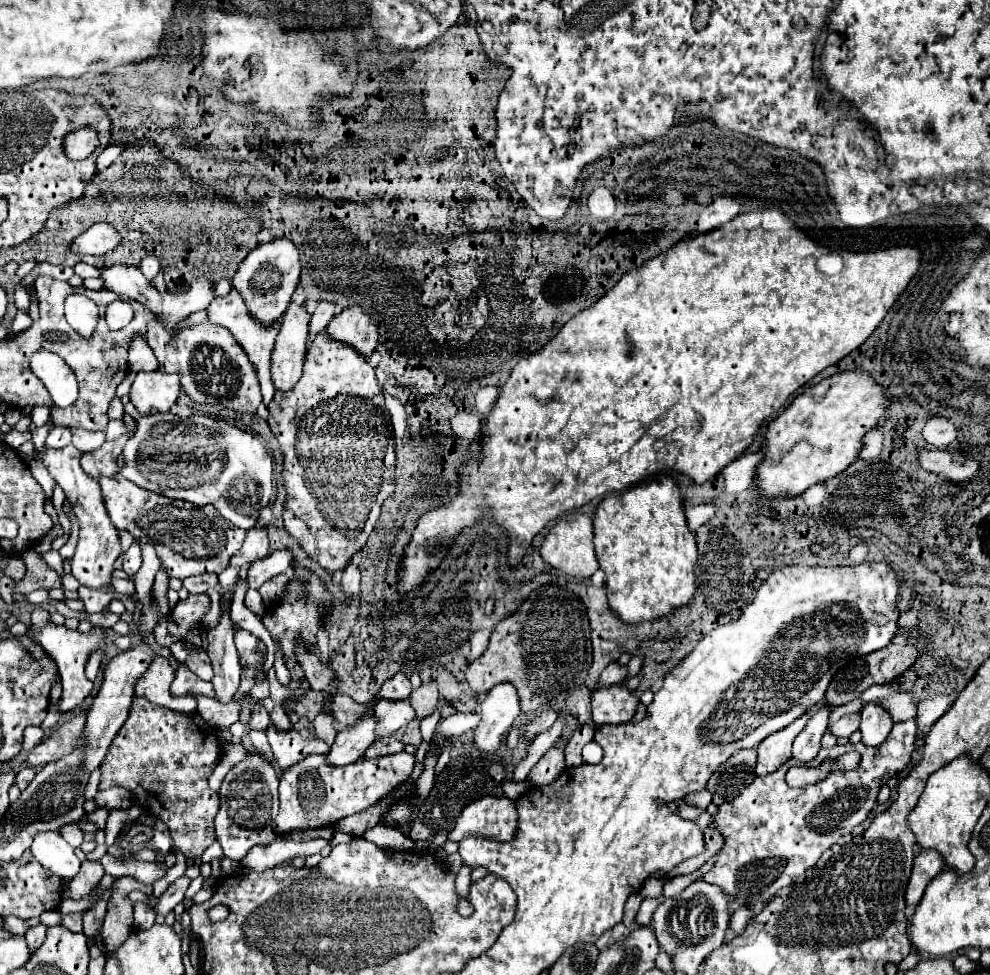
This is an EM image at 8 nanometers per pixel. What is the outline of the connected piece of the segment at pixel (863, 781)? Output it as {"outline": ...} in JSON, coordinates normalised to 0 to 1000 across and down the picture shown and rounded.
{"outline":[[[916,737],[904,742],[896,760],[884,768],[874,766],[872,762],[829,768],[815,785],[823,787],[831,778],[847,776],[864,768],[872,776],[870,787],[856,793],[843,791],[833,801],[813,809],[797,809],[793,803],[795,789],[809,785],[805,778],[797,778],[785,791],[773,797],[763,797],[748,815],[732,822],[724,836],[718,836],[718,846],[728,854],[732,867],[726,873],[722,889],[710,902],[726,908],[734,918],[746,920],[755,928],[779,924],[789,910],[799,908],[817,889],[821,889],[833,871],[858,856],[862,848],[876,840],[886,824],[890,805],[920,783],[920,774],[926,770],[928,758],[930,754],[926,748],[926,737]]]}

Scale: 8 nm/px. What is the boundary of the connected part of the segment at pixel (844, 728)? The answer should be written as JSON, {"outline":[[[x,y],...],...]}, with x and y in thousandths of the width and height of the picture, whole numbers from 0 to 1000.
{"outline":[[[862,731],[862,733],[852,733],[845,742],[841,742],[837,746],[837,750],[843,754],[843,756],[858,756],[862,750],[868,748],[868,731]]]}

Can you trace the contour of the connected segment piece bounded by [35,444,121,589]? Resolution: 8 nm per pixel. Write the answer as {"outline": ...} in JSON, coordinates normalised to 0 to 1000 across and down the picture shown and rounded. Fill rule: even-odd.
{"outline":[[[70,455],[64,461],[35,463],[35,471],[39,471],[49,481],[52,489],[64,499],[64,504],[72,512],[74,524],[80,532],[80,557],[78,557],[78,565],[72,573],[74,592],[90,604],[102,604],[102,602],[114,600],[114,586],[116,586],[114,577],[122,569],[122,559],[120,559],[118,543],[112,538],[112,534],[108,530],[100,495],[94,489],[90,489],[88,485],[84,485],[84,481],[80,477],[82,463],[78,463],[74,455]]]}

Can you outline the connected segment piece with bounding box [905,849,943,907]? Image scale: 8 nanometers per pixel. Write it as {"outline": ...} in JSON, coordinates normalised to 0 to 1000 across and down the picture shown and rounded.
{"outline":[[[930,871],[930,875],[924,879],[922,895],[914,914],[918,930],[924,930],[930,924],[936,906],[951,893],[953,893],[953,879],[948,879],[948,875],[936,875],[936,871]]]}

